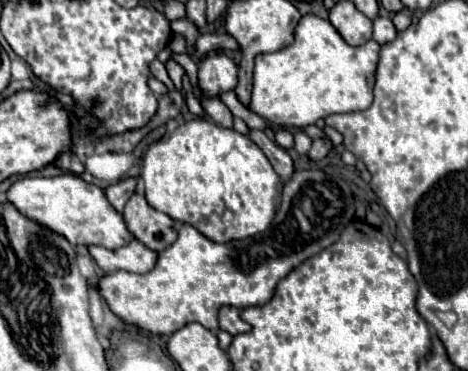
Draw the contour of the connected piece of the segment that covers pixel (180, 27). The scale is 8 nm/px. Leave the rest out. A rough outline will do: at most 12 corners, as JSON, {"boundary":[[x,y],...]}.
{"boundary":[[187,17],[173,21],[173,33],[185,37],[187,55],[193,55],[193,43],[199,35],[195,23]]}

